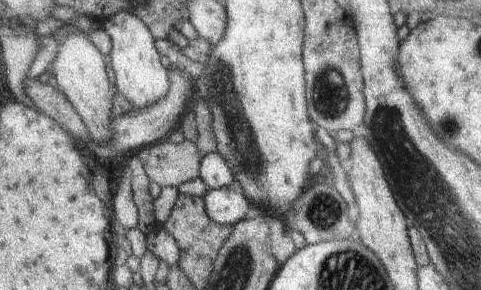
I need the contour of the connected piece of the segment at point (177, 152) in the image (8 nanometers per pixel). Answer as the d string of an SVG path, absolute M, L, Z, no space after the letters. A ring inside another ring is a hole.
M164 139L157 144L141 148L135 156L143 161L151 181L155 181L162 189L179 188L183 183L201 177L203 156L198 146L190 140L175 144Z

